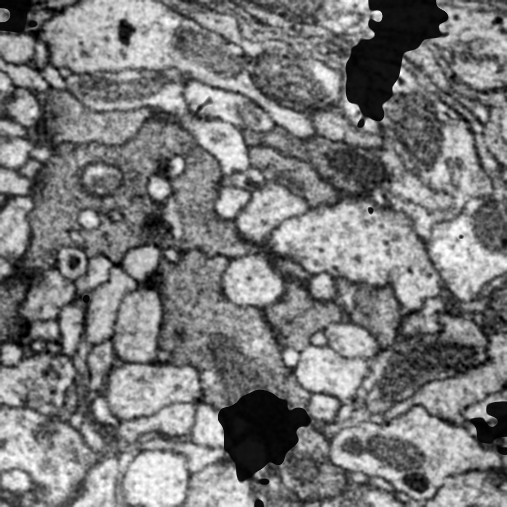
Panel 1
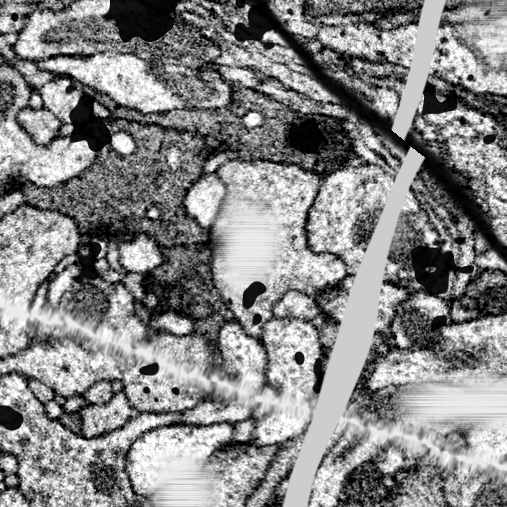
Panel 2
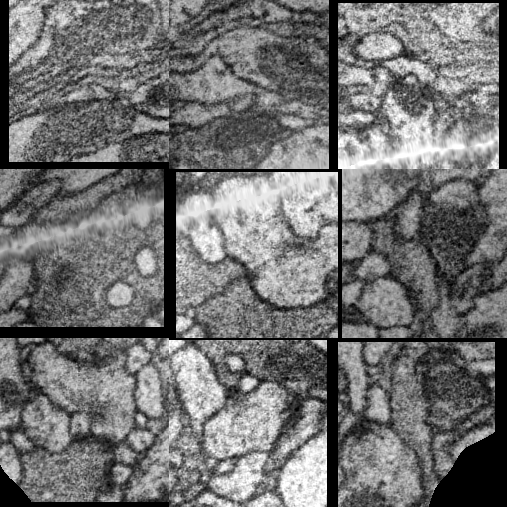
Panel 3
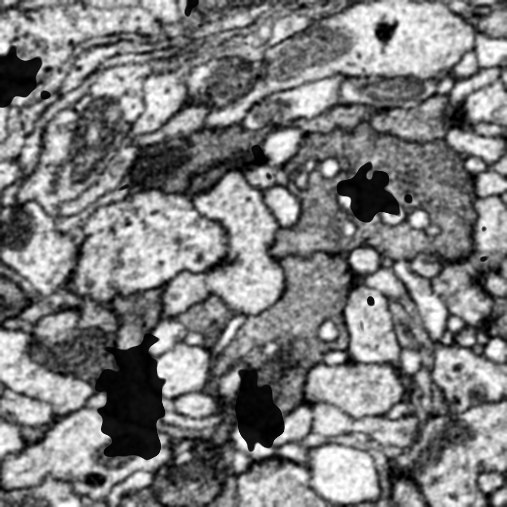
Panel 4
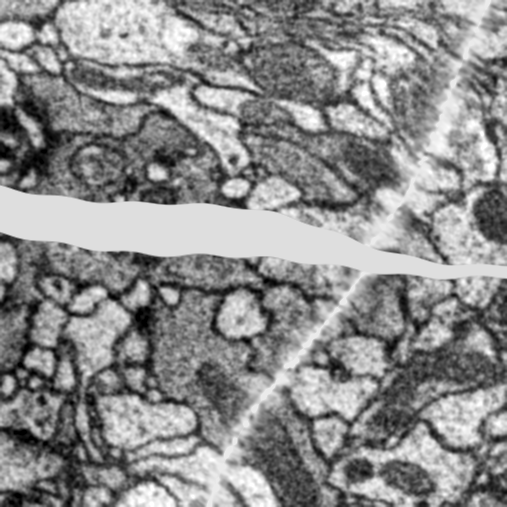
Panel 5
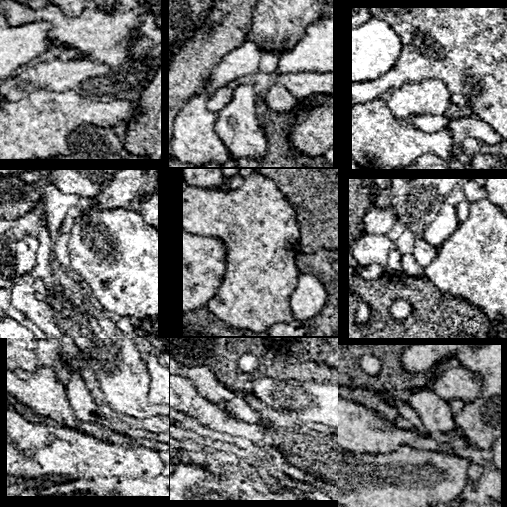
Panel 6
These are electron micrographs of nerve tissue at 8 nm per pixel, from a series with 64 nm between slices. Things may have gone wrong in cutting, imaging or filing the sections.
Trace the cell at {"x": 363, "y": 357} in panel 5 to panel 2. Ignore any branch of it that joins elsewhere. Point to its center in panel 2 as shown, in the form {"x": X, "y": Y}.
{"x": 291, "y": 306}

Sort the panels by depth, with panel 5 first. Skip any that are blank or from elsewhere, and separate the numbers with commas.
5, 1, 4, 3, 6, 2

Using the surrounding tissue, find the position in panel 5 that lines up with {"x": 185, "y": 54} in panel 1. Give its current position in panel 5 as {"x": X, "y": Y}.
{"x": 182, "y": 56}

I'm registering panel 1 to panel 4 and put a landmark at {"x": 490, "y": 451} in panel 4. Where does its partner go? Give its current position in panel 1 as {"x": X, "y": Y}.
{"x": 16, "y": 451}

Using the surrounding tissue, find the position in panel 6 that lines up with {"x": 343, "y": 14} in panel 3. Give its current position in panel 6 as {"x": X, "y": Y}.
{"x": 24, "y": 362}

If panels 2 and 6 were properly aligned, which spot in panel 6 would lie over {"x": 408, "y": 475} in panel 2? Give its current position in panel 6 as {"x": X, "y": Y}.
{"x": 129, "y": 12}

